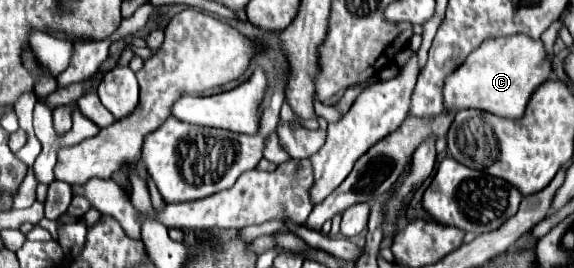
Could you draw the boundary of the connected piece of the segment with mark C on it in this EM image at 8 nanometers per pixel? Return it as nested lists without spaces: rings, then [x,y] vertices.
[[[524,33],[494,37],[484,41],[478,51],[470,53],[470,57],[446,79],[444,107],[454,111],[474,107],[492,111],[502,117],[518,119],[524,115],[524,109],[536,87],[550,77],[552,61],[548,59],[542,39],[532,39]]]

